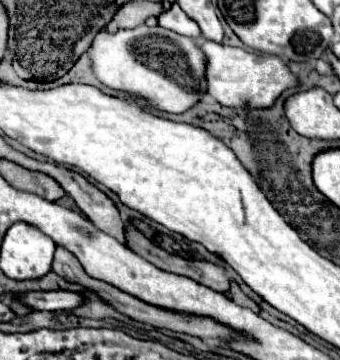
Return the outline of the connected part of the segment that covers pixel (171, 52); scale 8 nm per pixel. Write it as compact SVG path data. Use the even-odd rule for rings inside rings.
M140 25L132 31L122 29L114 35L102 29L88 49L88 55L94 63L96 77L106 87L142 97L150 109L162 113L184 113L200 103L206 93L206 55L202 55L200 45L164 27Z

